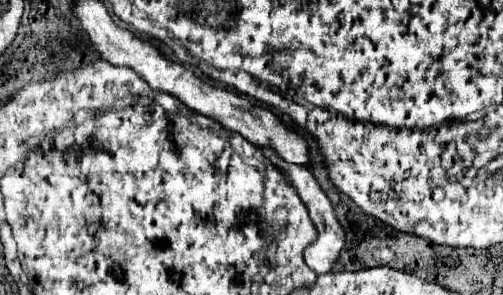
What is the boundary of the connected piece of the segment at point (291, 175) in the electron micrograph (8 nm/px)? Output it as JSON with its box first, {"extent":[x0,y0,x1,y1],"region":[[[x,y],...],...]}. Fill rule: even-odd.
{"extent":[261,149,345,275],"region":[[[261,149],[261,153],[263,153],[271,163],[279,165],[279,167],[285,171],[289,183],[297,187],[297,193],[299,193],[299,197],[303,199],[305,207],[309,209],[309,215],[311,215],[311,219],[313,219],[313,223],[315,223],[315,227],[317,227],[317,231],[319,231],[317,243],[315,243],[313,247],[309,247],[309,251],[305,251],[305,263],[307,263],[317,275],[329,273],[329,271],[335,267],[335,263],[337,263],[337,259],[339,259],[339,253],[341,253],[341,249],[343,249],[343,245],[345,245],[345,229],[339,225],[329,197],[323,193],[323,189],[319,187],[319,183],[315,181],[313,173],[311,173],[307,167],[285,163],[285,161],[277,159],[277,155],[273,155],[273,151],[269,151],[269,149]]]}

